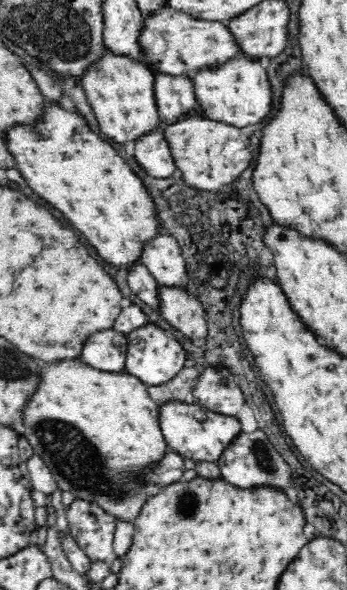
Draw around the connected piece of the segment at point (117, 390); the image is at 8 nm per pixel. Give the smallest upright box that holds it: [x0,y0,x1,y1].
[17,359,172,522]

